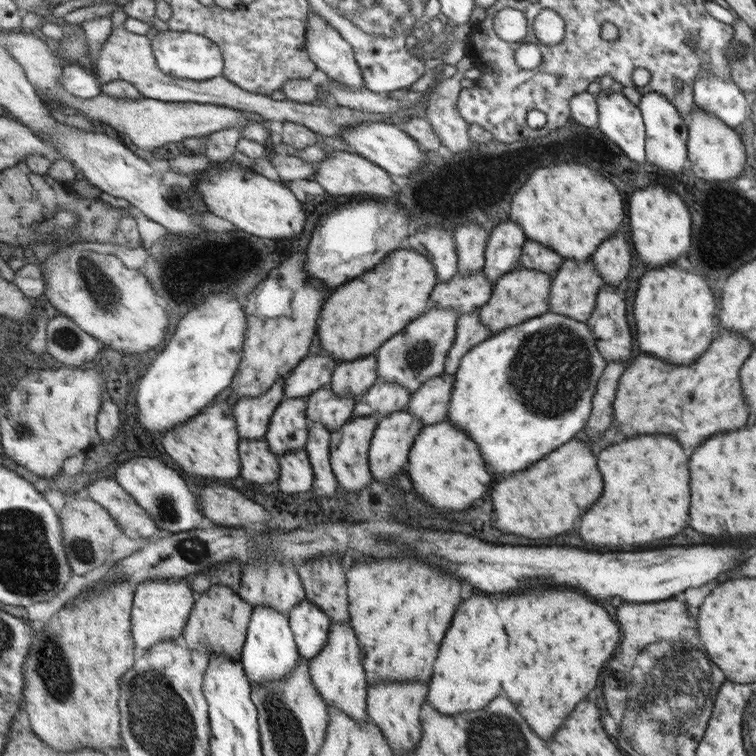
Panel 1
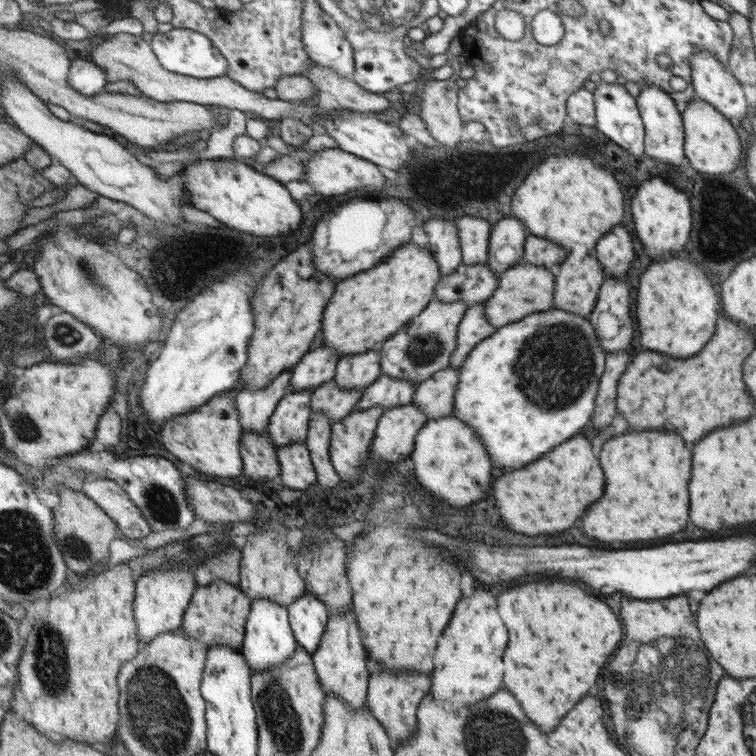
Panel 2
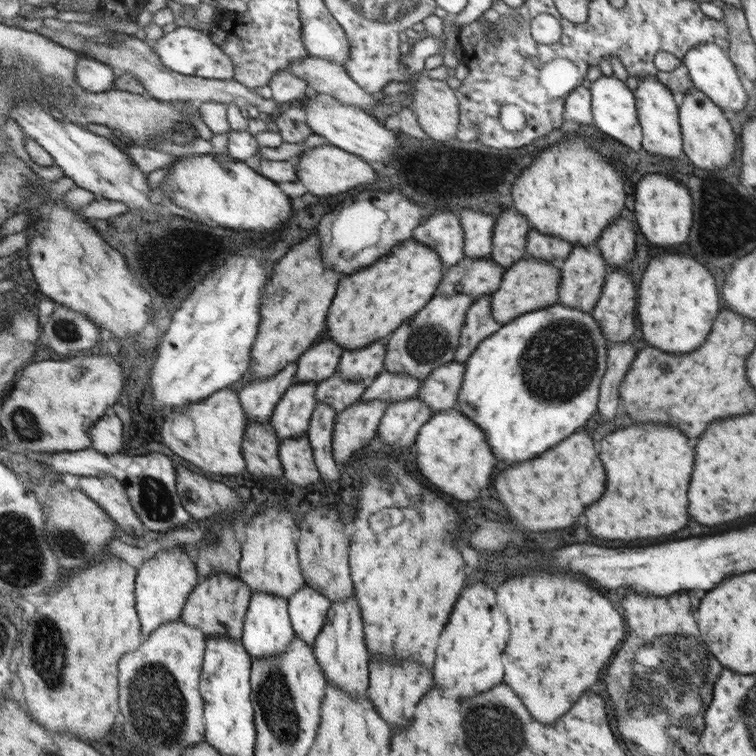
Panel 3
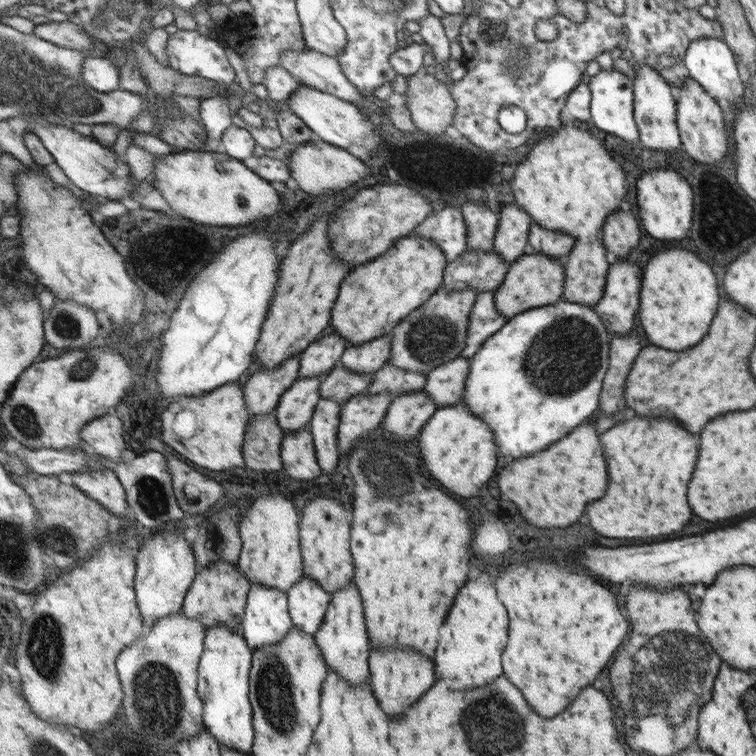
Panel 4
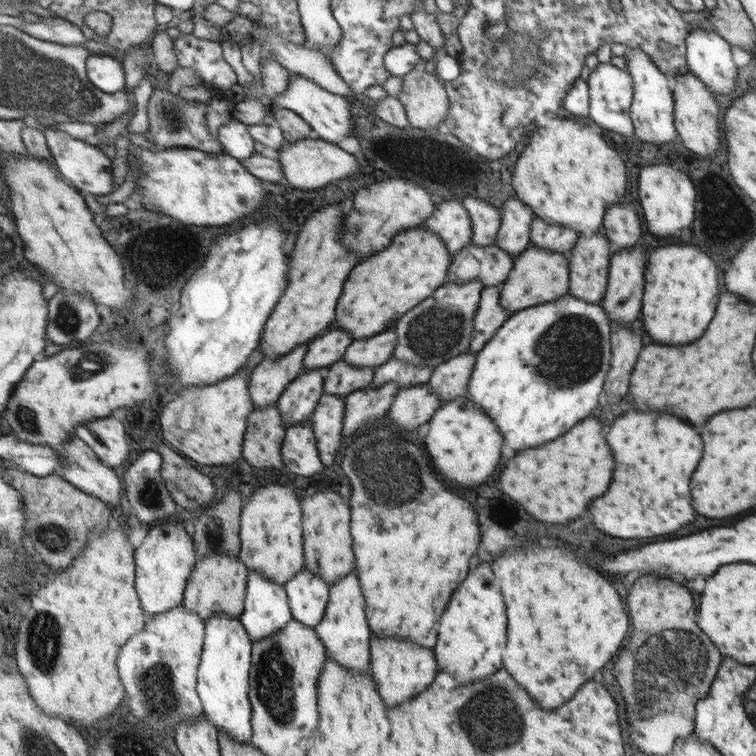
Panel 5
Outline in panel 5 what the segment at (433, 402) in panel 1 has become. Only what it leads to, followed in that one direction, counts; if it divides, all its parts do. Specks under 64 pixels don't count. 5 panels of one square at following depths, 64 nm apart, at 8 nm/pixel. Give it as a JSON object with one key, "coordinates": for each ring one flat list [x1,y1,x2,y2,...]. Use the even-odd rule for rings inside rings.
{"coordinates":[[464,352,433,367,427,384,443,403,468,394,468,383,476,362,476,353]]}

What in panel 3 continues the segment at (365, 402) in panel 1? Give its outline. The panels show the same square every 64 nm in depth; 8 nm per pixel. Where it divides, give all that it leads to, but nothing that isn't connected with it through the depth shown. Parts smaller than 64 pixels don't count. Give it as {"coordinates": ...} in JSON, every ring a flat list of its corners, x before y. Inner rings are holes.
{"coordinates":[[384,370,366,384,360,399,366,403,373,402,372,400,396,403,406,398,416,397,420,385,422,385,422,380,410,374,392,374]]}

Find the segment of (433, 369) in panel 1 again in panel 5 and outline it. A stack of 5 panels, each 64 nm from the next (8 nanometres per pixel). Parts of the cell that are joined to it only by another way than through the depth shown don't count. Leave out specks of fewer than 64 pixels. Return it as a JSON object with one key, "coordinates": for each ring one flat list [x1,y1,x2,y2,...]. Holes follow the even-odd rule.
{"coordinates":[[478,280,462,283,448,283,440,286,431,297,395,323,394,330,398,342,393,356,414,366,438,366,450,358,459,356,471,348,476,313,482,300,484,284]]}

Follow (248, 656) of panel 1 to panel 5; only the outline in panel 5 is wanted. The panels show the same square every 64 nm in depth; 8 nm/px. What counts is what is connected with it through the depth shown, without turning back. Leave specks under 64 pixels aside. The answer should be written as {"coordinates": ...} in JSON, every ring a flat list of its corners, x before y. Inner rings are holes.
{"coordinates":[[251,570,246,609,242,616,252,640,266,640,280,634,295,620,287,586]]}

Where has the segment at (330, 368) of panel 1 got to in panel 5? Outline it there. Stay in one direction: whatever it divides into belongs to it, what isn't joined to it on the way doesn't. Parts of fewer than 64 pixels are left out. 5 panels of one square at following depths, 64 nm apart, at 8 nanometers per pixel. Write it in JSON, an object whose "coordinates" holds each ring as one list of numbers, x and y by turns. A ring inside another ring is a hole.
{"coordinates":[[341,328,322,335,310,344,306,371,329,370,336,362,345,358,352,341,352,334]]}

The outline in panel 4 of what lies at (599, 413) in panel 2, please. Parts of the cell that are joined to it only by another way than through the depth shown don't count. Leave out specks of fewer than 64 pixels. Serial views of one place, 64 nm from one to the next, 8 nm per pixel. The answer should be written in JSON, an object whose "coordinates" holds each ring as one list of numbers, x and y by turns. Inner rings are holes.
{"coordinates":[[612,336,612,346,610,346,610,367,606,372,606,378,604,378,604,386,602,386,602,392,600,392,600,410,604,414,614,414,618,410,618,406,614,406,616,402,620,402,622,394,624,394,624,382,628,377,628,372,640,352,640,344,622,344,622,336]]}

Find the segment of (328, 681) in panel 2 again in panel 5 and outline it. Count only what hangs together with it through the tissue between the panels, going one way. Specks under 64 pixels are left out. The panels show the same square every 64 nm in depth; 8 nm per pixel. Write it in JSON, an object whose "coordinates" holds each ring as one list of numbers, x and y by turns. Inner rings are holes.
{"coordinates":[[348,574,331,587,331,604,327,616,318,626,318,634,324,640,329,658,338,660,342,666,352,670,354,674,366,674,370,670,370,628,364,616,364,596,358,584,358,574]]}

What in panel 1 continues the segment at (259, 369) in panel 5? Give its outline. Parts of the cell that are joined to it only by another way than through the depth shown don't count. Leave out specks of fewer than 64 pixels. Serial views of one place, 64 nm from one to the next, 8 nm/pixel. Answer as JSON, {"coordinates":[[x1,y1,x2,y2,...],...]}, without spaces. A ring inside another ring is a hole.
{"coordinates":[[280,378,266,394,259,398,240,398,235,406,236,420,242,439,262,440,267,438,272,417,287,399,288,378]]}

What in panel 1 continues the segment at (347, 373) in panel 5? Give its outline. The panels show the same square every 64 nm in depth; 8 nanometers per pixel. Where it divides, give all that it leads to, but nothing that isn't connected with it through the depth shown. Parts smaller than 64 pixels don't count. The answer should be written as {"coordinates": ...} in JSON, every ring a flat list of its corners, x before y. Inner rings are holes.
{"coordinates":[[328,385,309,397,308,418,322,422,332,433,352,419,356,396,338,396]]}

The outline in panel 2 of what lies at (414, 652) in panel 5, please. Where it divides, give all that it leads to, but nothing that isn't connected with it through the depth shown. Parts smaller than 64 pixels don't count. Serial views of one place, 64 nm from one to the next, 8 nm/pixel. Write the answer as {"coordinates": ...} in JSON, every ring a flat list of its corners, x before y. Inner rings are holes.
{"coordinates":[[372,674,368,688,368,708,372,716,392,734,392,746,400,746,418,732,416,710,430,690,430,678,424,674]]}

